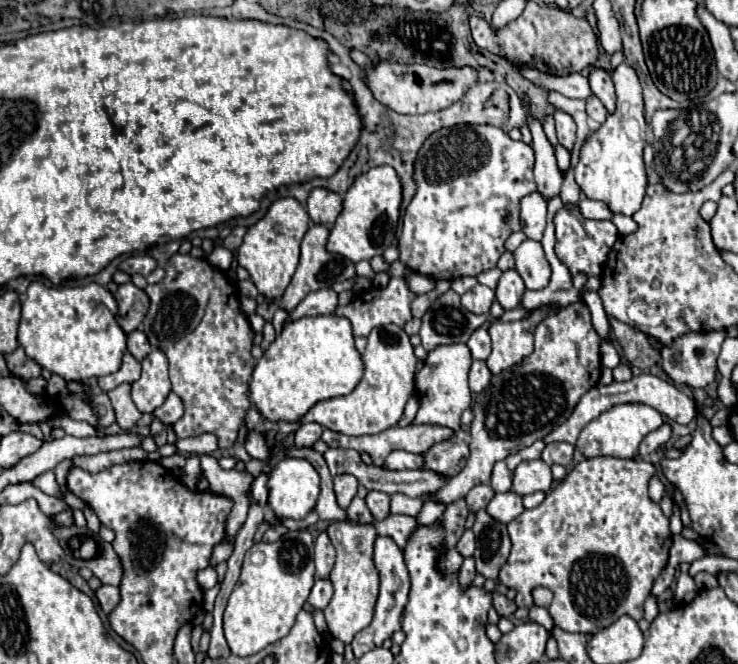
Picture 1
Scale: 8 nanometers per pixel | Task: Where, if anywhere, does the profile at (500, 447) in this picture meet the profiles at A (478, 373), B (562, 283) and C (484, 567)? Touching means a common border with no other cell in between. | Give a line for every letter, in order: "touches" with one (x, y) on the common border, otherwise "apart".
A: touches (485, 387)
B: touches (568, 305)
C: apart

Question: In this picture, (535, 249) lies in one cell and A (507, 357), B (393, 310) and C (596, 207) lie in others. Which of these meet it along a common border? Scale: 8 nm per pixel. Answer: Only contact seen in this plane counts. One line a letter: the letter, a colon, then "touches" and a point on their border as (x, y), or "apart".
A: apart
B: apart
C: apart

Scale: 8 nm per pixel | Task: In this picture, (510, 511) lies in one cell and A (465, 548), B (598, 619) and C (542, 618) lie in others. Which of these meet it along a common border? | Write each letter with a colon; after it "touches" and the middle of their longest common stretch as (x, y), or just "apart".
A: apart
B: touches (515, 517)
C: apart

